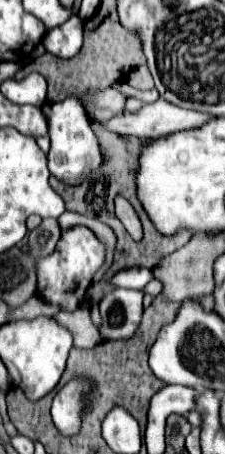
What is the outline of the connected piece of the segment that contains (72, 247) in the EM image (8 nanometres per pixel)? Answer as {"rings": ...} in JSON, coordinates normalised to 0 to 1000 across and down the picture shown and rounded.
{"rings":[[[351,496],[351,500],[280,504],[244,553],[156,575],[164,650],[191,663],[271,676],[289,689],[324,689],[378,663],[378,645],[413,619],[413,606],[458,588],[467,562],[476,562],[467,540],[431,526],[431,518],[396,500]]]}

